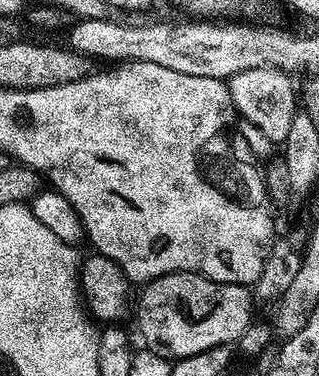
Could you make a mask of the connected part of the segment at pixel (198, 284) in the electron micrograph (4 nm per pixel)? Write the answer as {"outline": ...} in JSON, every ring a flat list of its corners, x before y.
{"outline":[[176,272,169,273,163,277,157,277,154,281,145,282,141,286,142,294,137,294,136,305,138,301,138,329,142,332,142,337,146,340,145,348,151,353,160,355,167,359,177,359,179,357,187,357,188,355,196,355,200,351,208,351,208,347,216,347,217,345,229,345,233,346,235,343,241,342,242,336,249,328,251,322,255,320,254,308,256,308,256,302,252,296,251,290,245,285,233,285,232,283,220,283,219,281,213,281,208,279,203,273,184,273]]}

